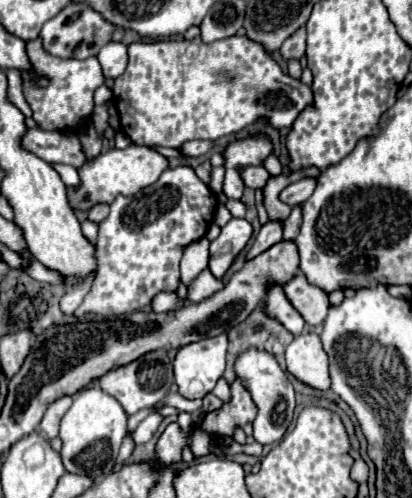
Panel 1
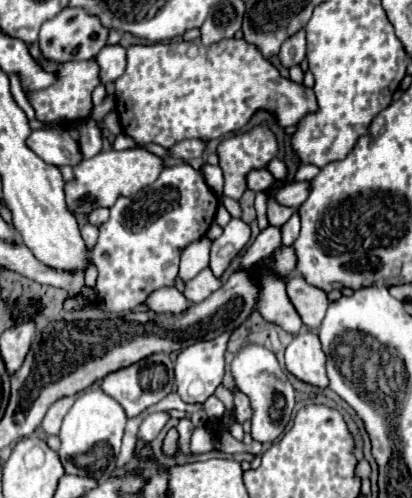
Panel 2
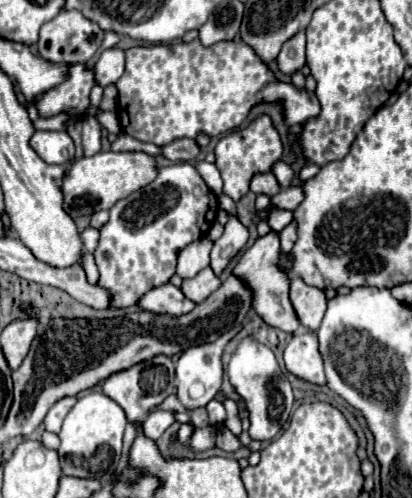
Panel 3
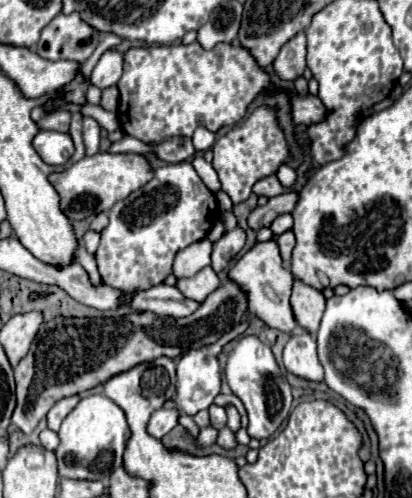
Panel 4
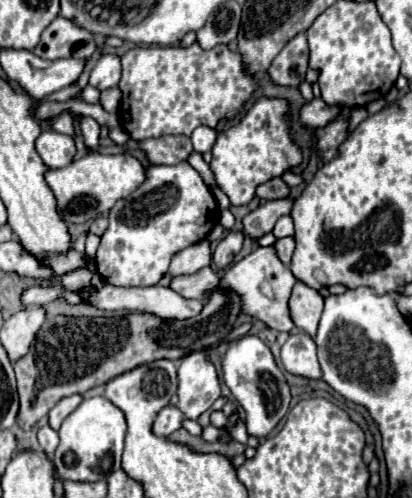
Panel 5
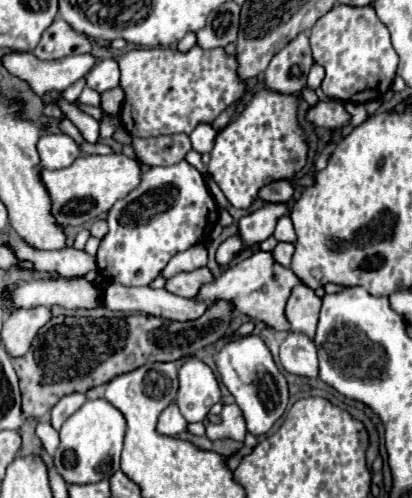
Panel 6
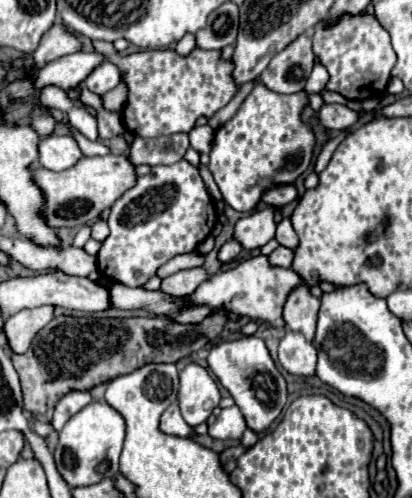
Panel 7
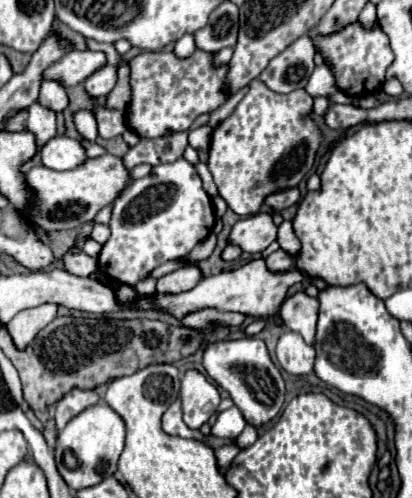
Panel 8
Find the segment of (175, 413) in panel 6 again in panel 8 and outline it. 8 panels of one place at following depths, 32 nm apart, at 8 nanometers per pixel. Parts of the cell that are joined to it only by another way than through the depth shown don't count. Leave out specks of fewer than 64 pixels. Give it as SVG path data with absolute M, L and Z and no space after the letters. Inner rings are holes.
M180 400L172 402L172 406L166 410L166 414L164 414L164 418L162 418L162 428L164 428L166 434L180 436L180 438L194 438L194 440L204 440L204 438L206 438L200 430L190 430L190 428L182 422Z

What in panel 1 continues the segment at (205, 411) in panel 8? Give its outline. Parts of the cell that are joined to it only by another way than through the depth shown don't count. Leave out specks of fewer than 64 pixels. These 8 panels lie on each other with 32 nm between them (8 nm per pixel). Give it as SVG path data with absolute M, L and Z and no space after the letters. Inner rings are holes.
M220 334L212 340L200 340L178 350L174 358L174 376L178 392L188 398L204 398L224 374L228 336Z

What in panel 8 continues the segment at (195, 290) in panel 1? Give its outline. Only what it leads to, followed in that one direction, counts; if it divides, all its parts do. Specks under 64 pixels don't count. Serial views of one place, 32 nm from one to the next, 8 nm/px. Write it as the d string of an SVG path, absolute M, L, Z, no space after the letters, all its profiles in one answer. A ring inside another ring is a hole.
M184 266L158 278L156 292L186 292L188 288L194 288L200 280L202 280L202 274L198 266Z

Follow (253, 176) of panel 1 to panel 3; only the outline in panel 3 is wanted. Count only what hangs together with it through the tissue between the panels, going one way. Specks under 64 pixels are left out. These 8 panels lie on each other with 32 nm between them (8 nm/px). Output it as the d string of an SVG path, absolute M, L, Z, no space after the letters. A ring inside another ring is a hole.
M264 174L264 176L254 176L252 180L252 188L254 194L266 194L266 196L274 196L280 192L280 184L276 180L274 174Z

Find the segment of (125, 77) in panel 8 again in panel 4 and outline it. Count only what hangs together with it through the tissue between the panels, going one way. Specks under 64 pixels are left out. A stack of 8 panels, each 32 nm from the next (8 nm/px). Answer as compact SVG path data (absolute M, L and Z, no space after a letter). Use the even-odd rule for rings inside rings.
M116 86L106 88L106 90L102 92L102 102L100 102L102 108L110 112L116 112L118 110L118 96L120 96L120 92L118 92Z

